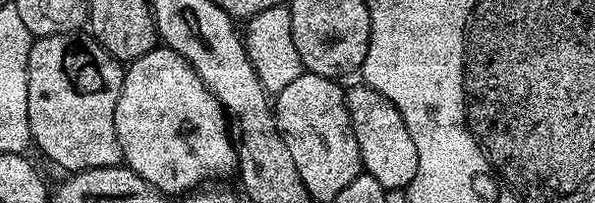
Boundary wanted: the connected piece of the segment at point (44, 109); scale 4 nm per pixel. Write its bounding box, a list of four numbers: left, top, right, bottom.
[28,33,125,174]

